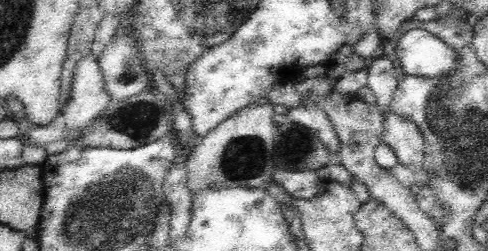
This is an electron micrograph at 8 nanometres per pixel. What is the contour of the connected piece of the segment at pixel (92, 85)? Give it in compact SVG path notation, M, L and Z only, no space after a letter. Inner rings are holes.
M90 46L86 56L82 56L74 68L71 95L59 117L69 130L90 124L104 112L111 100L97 58Z

